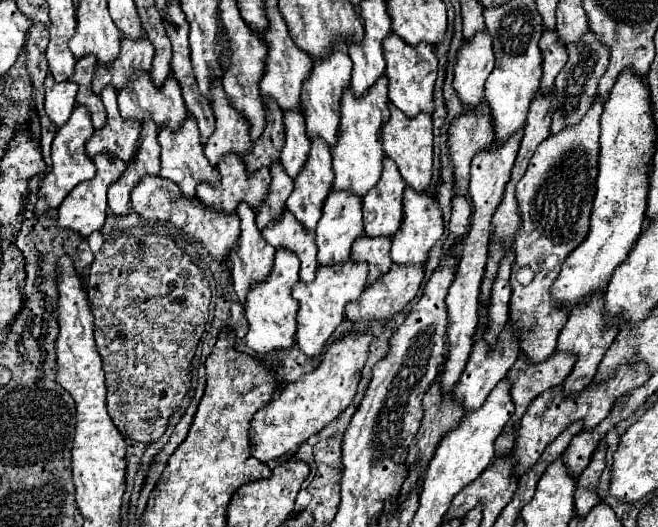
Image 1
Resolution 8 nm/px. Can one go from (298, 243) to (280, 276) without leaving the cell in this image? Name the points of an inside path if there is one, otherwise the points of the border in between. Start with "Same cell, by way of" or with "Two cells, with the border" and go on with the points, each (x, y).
Two cells, with the border (276, 249), (283, 246), (298, 256), (301, 264), (299, 271), (300, 280)

